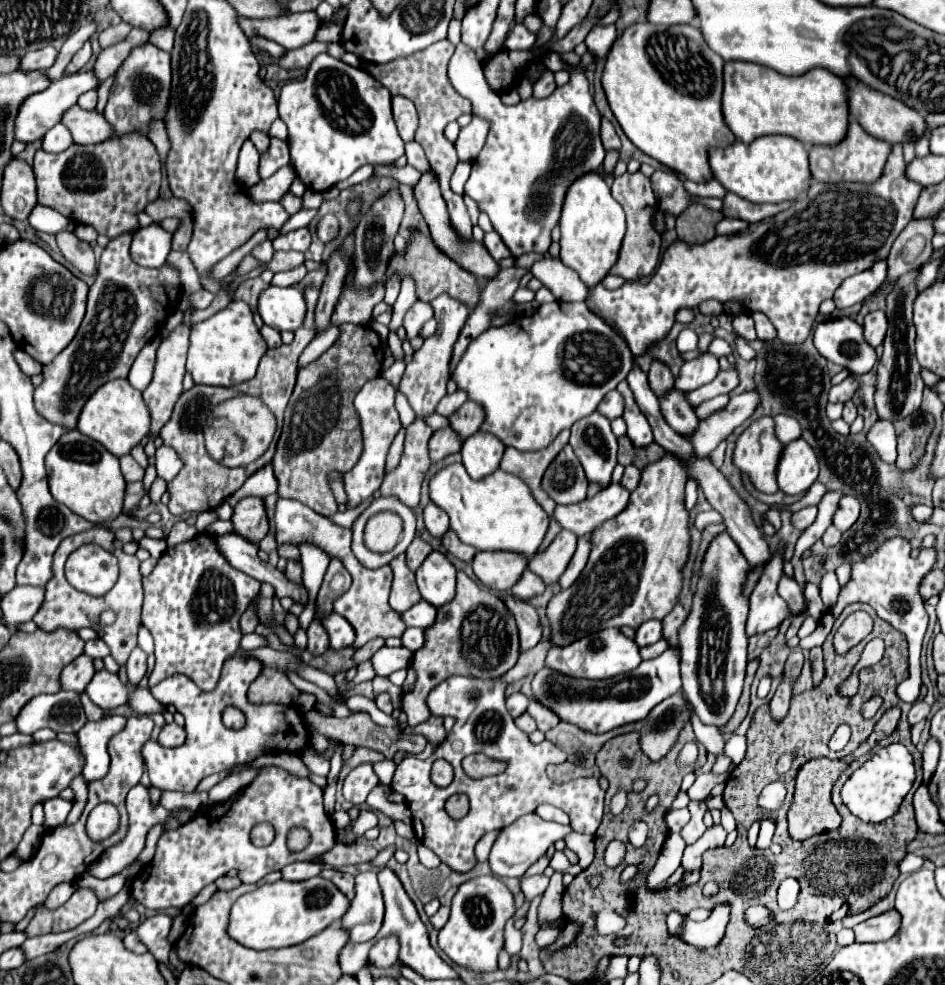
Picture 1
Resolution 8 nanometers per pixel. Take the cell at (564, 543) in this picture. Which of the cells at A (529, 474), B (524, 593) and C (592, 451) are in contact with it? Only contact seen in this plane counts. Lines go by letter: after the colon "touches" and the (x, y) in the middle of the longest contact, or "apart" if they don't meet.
A: apart
B: touches (538, 575)
C: apart

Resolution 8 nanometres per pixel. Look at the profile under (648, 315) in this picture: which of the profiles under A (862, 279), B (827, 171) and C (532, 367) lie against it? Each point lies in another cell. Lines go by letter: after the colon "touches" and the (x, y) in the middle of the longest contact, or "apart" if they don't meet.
A: touches (856, 274)
B: touches (858, 181)
C: touches (612, 327)

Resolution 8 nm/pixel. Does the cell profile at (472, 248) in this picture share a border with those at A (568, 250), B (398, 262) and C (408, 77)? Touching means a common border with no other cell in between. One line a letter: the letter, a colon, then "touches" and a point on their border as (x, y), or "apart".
A: apart
B: touches (454, 260)
C: touches (447, 209)

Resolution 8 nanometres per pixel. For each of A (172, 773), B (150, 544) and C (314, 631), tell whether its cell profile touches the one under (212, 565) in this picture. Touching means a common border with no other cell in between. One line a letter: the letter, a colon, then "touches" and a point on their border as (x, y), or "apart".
A: touches (193, 681)
B: touches (162, 552)
C: apart

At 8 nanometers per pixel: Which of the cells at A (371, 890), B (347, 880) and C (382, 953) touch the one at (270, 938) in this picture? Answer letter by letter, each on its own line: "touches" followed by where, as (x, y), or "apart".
A: touches (345, 913)
B: touches (336, 886)
C: apart

